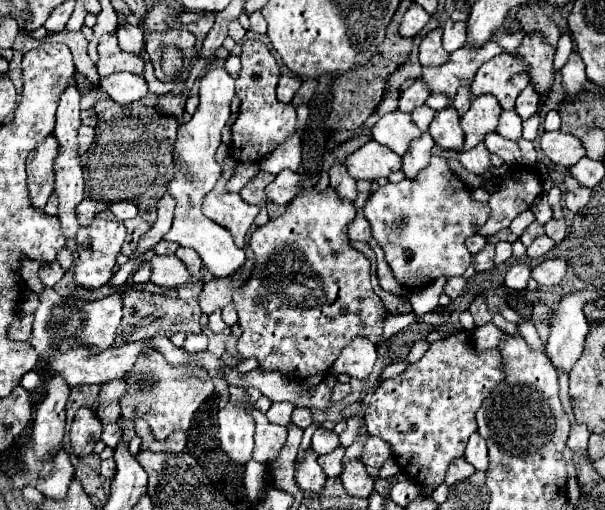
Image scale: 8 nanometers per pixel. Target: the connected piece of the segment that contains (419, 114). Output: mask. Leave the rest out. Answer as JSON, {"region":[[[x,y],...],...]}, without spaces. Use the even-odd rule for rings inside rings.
{"region":[[[422,104],[422,106],[414,108],[414,110],[410,112],[410,116],[412,116],[412,122],[414,122],[422,132],[426,132],[426,130],[428,130],[428,124],[430,124],[432,118],[434,118],[434,110],[428,108],[426,104]]]}

